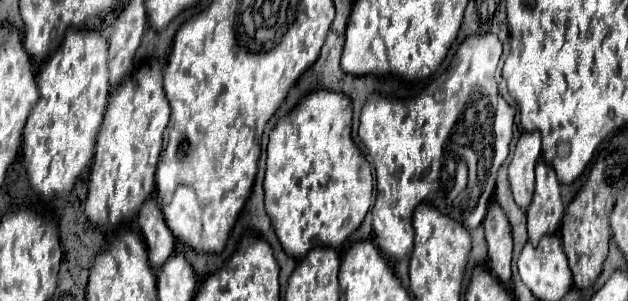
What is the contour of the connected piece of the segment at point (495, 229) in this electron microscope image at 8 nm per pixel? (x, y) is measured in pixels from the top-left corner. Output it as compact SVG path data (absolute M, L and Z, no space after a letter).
M493 200L487 208L485 220L485 238L489 246L489 266L503 284L511 280L511 250L513 250L513 236L511 224L503 208Z

